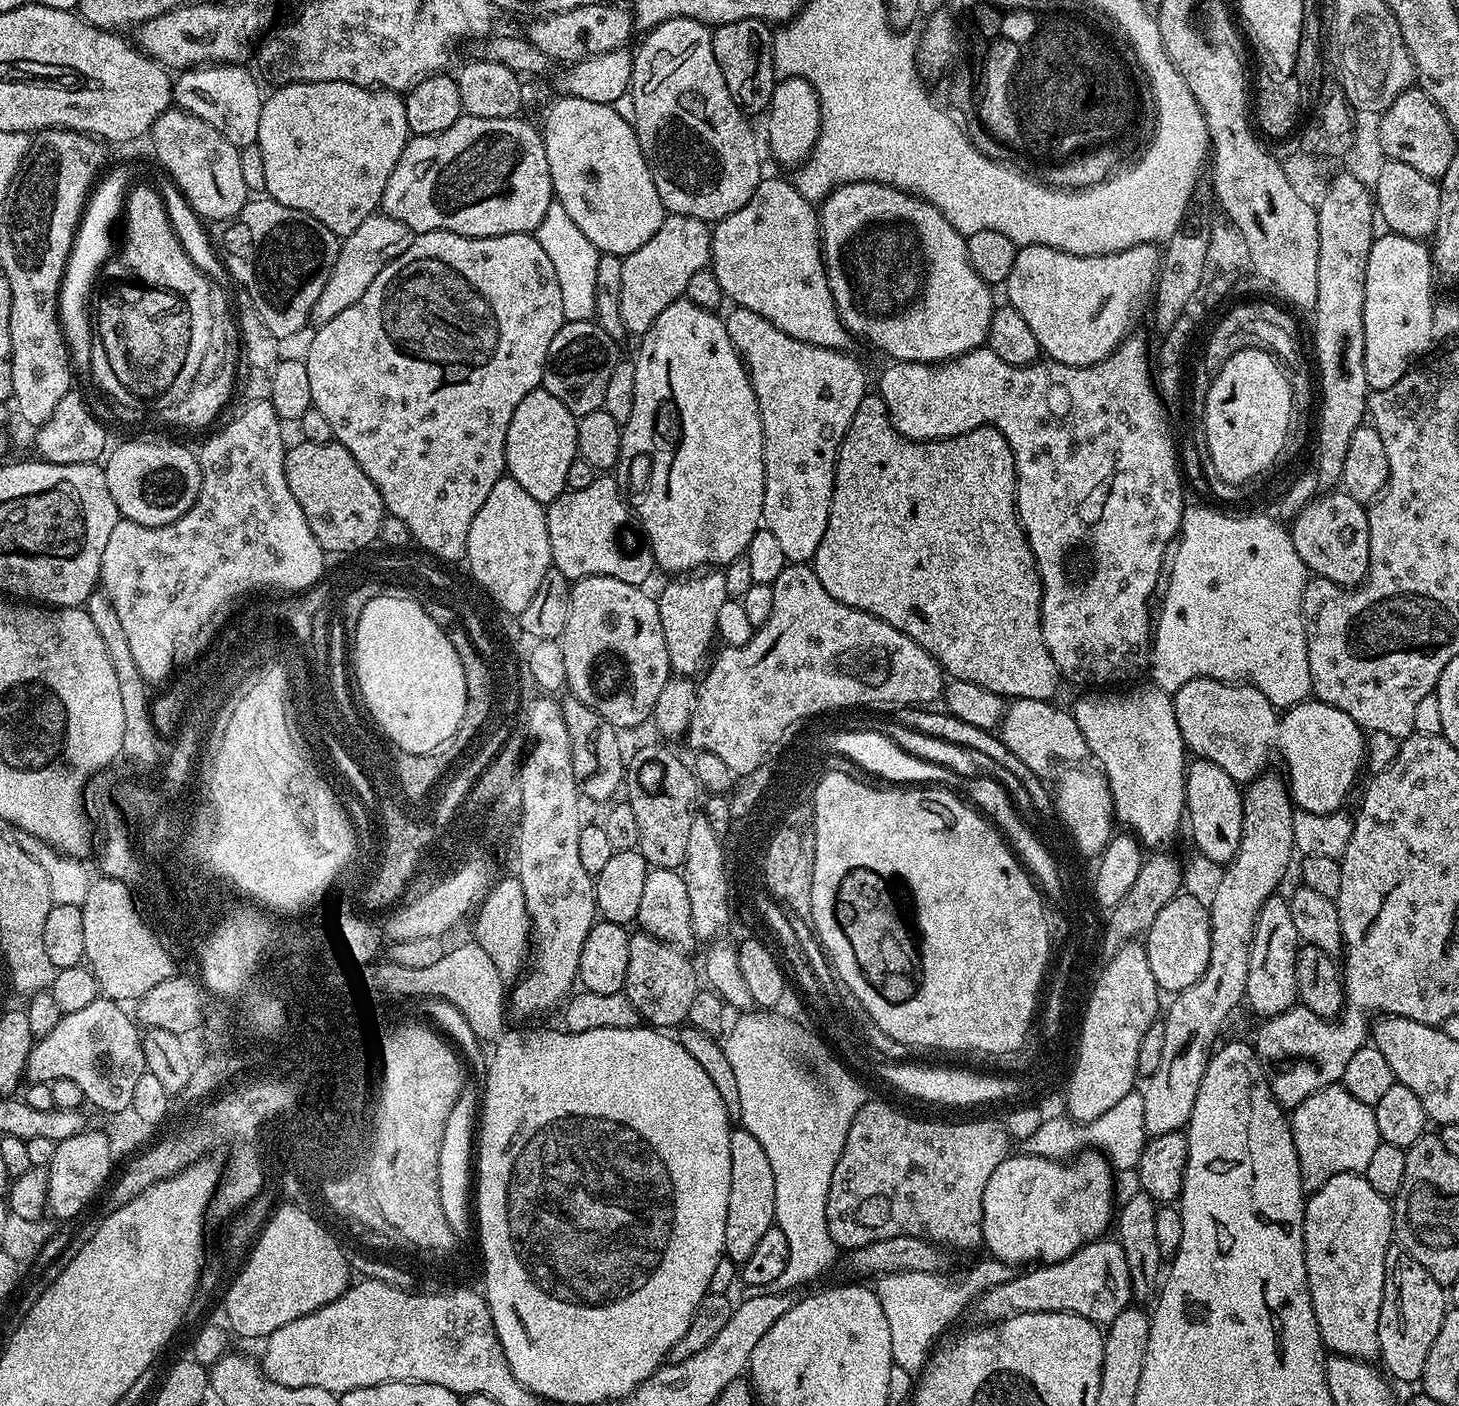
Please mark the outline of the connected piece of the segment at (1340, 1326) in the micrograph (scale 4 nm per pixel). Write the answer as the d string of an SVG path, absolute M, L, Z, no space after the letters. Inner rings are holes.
M1334 1174L1307 1197L1304 1209L1304 1261L1325 1349L1337 1356L1375 1361L1380 1355L1378 1314L1386 1282L1386 1250L1393 1247L1392 1204L1364 1175Z

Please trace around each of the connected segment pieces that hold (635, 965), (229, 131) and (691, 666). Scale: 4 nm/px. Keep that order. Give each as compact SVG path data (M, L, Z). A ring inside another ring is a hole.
M636 930L628 937L630 942L630 963L626 965L624 992L634 1002L641 1021L657 1030L672 1030L683 1025L690 1014L690 1005L694 1003L694 994L698 991L698 968L687 960L679 948L652 936L643 930Z
M239 63L234 64L210 64L198 68L190 68L181 71L174 80L174 104L177 108L182 108L193 112L202 122L210 122L222 138L226 138L235 148L245 148L256 142L258 138L258 118L262 114L262 106L265 97L260 96L260 88L256 85L256 80Z
M704 570L699 574L680 574L669 580L672 581L661 590L660 596L658 595L658 614L662 618L662 634L666 638L666 650L672 672L685 678L692 678L695 677L696 671L697 673L701 671L700 663L703 662L704 655L707 654L708 647L712 644L712 638L714 640L717 635L718 612L729 600L726 594L726 578L723 571Z

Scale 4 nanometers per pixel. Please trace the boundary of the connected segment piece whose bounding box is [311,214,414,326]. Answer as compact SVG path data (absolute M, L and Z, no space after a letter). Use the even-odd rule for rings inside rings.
M373 214L366 218L366 222L362 222L362 226L358 226L358 230L354 230L354 234L343 237L334 270L322 294L318 294L318 302L312 308L311 323L316 326L325 324L330 322L330 318L338 318L338 314L342 314L346 306L354 306L354 302L358 302L358 298L366 294L370 282L374 282L374 278L378 278L384 267L394 258L398 258L398 254L402 254L406 246L410 246L413 235L400 220L383 214Z

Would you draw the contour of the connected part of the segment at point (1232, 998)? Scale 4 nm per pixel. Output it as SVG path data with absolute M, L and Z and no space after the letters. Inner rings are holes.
M1272 770L1265 771L1263 774L1256 777L1251 784L1247 785L1242 792L1244 798L1244 817L1242 818L1242 834L1240 835L1240 849L1234 854L1234 858L1226 867L1219 873L1218 879L1215 881L1214 887L1211 889L1212 900L1210 899L1210 907L1208 913L1210 914L1210 962L1206 966L1206 970L1202 974L1202 978L1198 978L1198 982L1194 982L1194 986L1190 986L1186 990L1175 993L1171 997L1172 1005L1167 1008L1162 1016L1162 1023L1166 1030L1166 1043L1162 1046L1162 1062L1158 1062L1158 1070L1154 1070L1152 1076L1147 1077L1145 1088L1142 1088L1142 1095L1144 1097L1144 1130L1149 1137L1157 1136L1158 1134L1170 1134L1171 1132L1181 1131L1187 1125L1190 1114L1194 1110L1194 1098L1198 1098L1198 1090L1202 1086L1202 1078L1206 1074L1206 1066L1209 1060L1212 1059L1212 1053L1217 1047L1216 1035L1224 1028L1224 1023L1228 1020L1228 1015L1236 1008L1236 1003L1245 999L1244 991L1246 990L1246 974L1250 970L1250 946L1254 938L1254 926L1256 925L1256 915L1258 910L1265 902L1273 896L1277 891L1276 888L1280 884L1280 879L1288 872L1288 863L1292 860L1292 852L1296 848L1294 836L1296 835L1296 818L1294 815L1294 805L1292 803L1292 794L1288 790L1288 786L1283 775L1275 776Z

